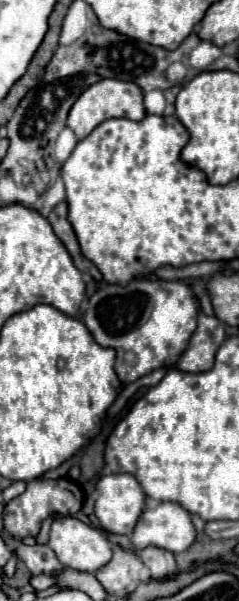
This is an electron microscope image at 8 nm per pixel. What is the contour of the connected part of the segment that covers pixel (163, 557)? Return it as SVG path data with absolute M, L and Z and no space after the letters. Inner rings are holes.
M144 547L140 551L140 559L142 563L150 569L150 575L154 579L162 579L162 577L170 577L176 573L176 561L174 561L174 553L164 551L160 547Z

